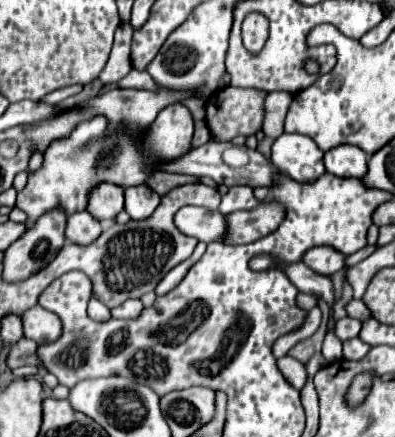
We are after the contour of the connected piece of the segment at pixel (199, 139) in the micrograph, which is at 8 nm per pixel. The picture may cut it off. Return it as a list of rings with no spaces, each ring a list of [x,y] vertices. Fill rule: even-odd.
[[[195,121],[195,130],[192,140],[192,147],[196,148],[205,144],[210,139],[210,132],[205,121]]]

